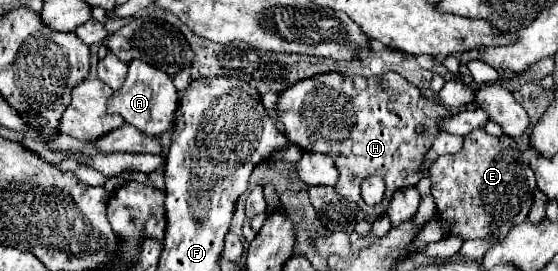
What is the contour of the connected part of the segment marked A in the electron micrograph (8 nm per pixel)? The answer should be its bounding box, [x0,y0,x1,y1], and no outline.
[108,62,178,136]

